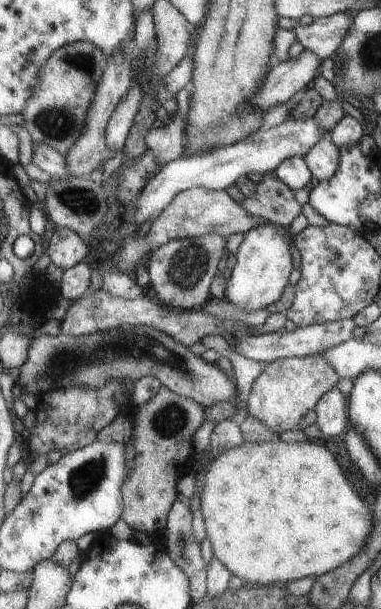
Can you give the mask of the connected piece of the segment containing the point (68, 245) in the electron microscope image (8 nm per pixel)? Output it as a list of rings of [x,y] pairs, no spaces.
[[[50,228],[49,237],[45,252],[49,255],[52,266],[62,272],[81,263],[89,252],[87,244],[77,236],[77,232],[69,228]]]

